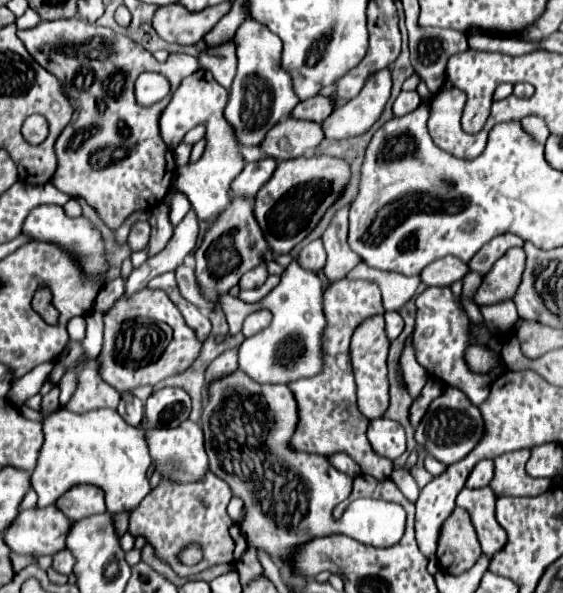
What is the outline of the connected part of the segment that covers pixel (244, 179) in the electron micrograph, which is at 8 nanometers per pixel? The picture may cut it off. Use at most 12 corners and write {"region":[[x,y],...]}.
{"region":[[274,158],[250,162],[230,186],[232,198],[252,200],[276,170]]}

